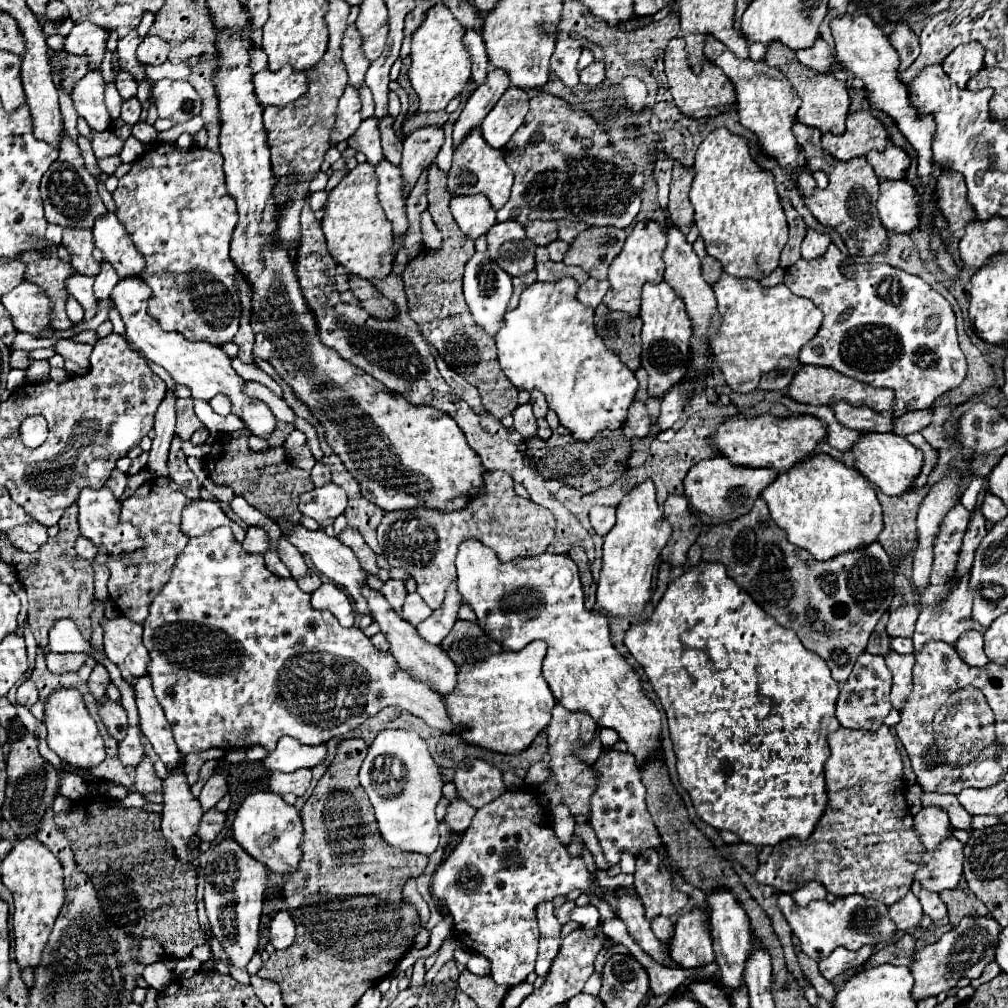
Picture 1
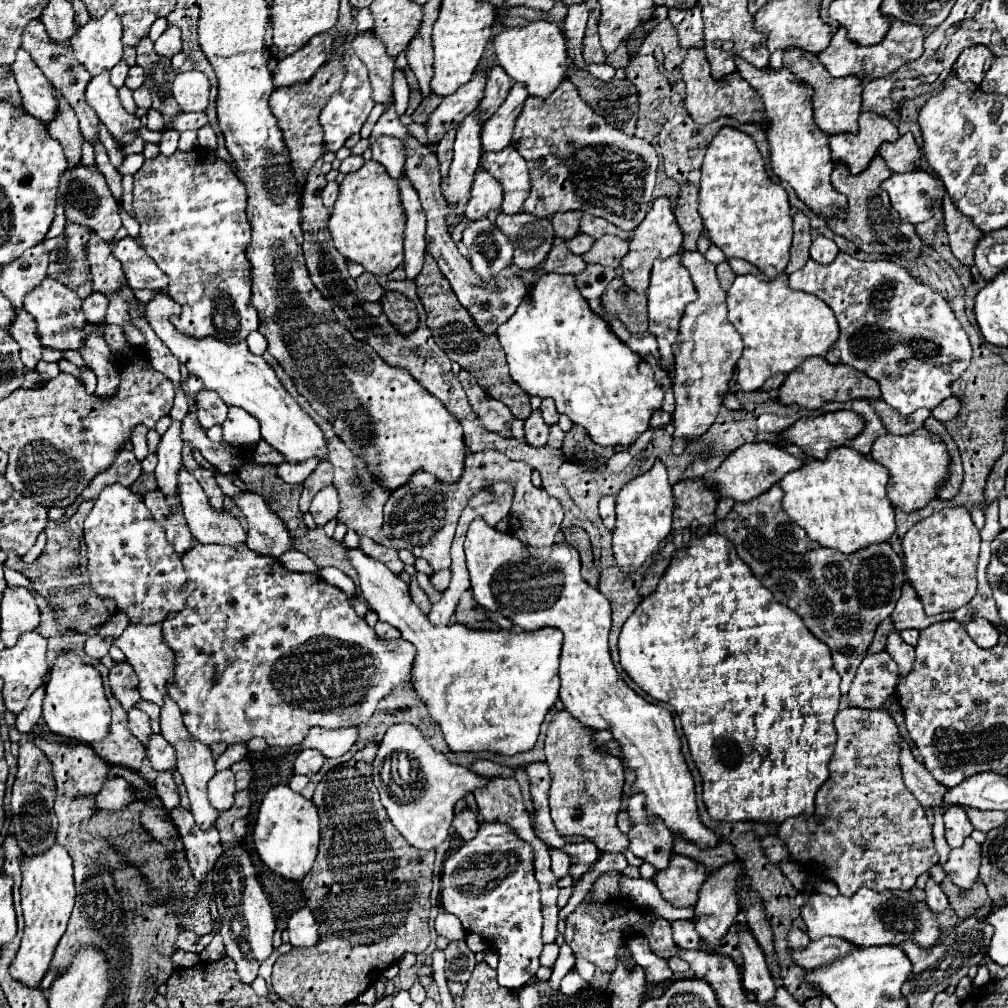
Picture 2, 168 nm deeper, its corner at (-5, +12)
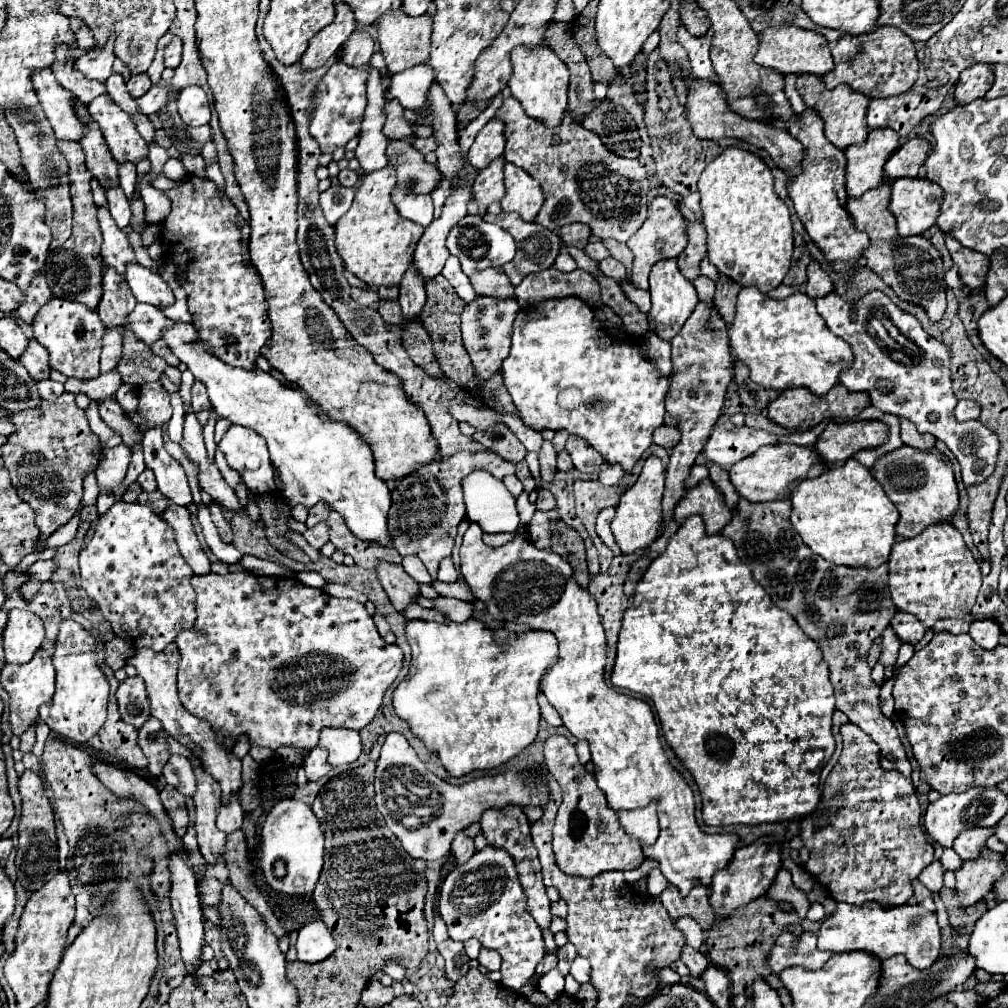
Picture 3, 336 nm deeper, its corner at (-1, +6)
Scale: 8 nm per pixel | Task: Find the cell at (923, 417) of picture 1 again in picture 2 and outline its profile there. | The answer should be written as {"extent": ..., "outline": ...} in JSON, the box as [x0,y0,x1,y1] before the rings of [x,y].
{"extent":[930,397,960,423],"outline":[[[948,397],[946,401],[942,401],[940,405],[936,405],[934,409],[930,409],[930,415],[942,423],[950,421],[952,417],[956,417],[956,413],[960,411],[960,401],[956,397]]]}

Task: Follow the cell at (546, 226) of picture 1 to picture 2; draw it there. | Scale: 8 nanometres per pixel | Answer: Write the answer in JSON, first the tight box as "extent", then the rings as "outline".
{"extent":[552,211,580,239],"outline":[[[564,211],[564,213],[554,213],[552,215],[552,227],[556,237],[568,239],[574,237],[578,233],[578,219],[580,219],[580,211]]]}

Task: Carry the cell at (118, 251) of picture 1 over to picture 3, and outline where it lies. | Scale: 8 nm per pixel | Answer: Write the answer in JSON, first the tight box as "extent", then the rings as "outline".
{"extent":[126,263,174,309],"outline":[[[130,263],[126,267],[126,281],[140,303],[148,303],[158,309],[170,307],[174,303],[174,295],[170,287],[164,283],[164,279],[142,265]]]}

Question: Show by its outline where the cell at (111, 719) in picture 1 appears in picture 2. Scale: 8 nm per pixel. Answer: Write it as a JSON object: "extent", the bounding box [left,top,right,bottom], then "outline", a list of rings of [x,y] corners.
{"extent":[128,707,152,743],"outline":[[[132,707],[132,709],[128,711],[128,727],[130,727],[130,733],[132,733],[134,737],[138,737],[142,743],[148,741],[148,733],[150,733],[152,729],[150,729],[150,719],[148,719],[148,715],[146,715],[144,711]]]}

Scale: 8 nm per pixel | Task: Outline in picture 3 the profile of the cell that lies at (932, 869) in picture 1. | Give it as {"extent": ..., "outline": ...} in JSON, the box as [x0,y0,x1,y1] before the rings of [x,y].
{"extent":[956,849,1006,907],"outline":[[[984,849],[984,855],[976,861],[964,861],[956,871],[956,893],[964,907],[982,901],[994,887],[994,883],[1006,873],[1006,861],[1002,853]]]}

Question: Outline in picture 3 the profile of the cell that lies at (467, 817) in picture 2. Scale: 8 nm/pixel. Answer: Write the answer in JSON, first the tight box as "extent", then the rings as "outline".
{"extent":[452,833,474,865],"outline":[[[458,833],[456,835],[456,839],[454,839],[454,843],[452,843],[452,855],[456,857],[456,863],[458,865],[462,865],[462,863],[466,863],[472,855],[474,855],[474,841],[466,835],[466,833]]]}

